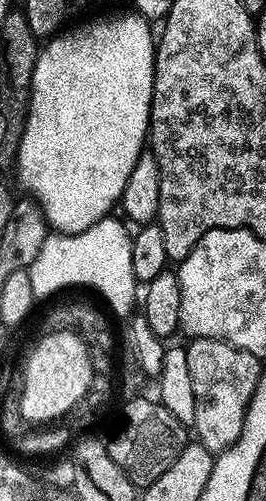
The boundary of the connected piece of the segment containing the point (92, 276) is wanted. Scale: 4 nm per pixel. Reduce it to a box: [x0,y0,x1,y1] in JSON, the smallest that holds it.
[29,215,135,317]

